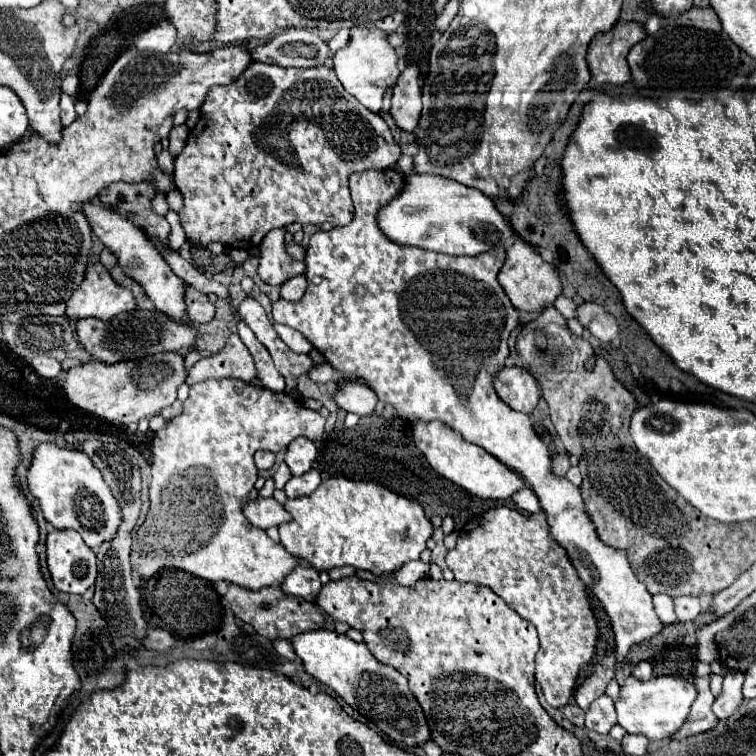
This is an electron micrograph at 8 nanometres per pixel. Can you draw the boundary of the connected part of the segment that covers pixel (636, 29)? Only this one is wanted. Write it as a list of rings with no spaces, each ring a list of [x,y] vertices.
[[[619,21],[613,29],[609,29],[609,33],[599,33],[591,41],[591,49],[589,49],[589,69],[591,69],[591,75],[595,79],[591,79],[587,87],[601,87],[601,85],[607,85],[607,83],[623,85],[629,79],[627,53],[633,45],[637,45],[645,37],[647,37],[647,31],[637,21]]]

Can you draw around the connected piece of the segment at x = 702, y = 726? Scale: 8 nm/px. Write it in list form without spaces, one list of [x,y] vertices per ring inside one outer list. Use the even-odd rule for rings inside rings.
[[[709,677],[699,679],[697,681],[697,701],[693,703],[693,709],[691,709],[685,725],[681,725],[681,729],[677,729],[677,733],[673,733],[673,739],[687,739],[691,735],[713,729],[717,723],[717,717],[711,711],[713,699],[715,697],[709,693]]]

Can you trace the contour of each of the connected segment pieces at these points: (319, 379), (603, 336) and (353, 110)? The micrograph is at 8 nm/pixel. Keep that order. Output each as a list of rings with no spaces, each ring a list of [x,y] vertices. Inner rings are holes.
[[[326,362],[310,370],[307,375],[312,381],[317,383],[326,383],[329,381],[337,382],[340,379],[347,378],[354,380],[357,378],[356,375],[341,373],[333,369],[333,367]]]
[[[597,303],[579,305],[577,307],[577,319],[593,337],[597,337],[603,343],[609,343],[619,335],[615,317],[605,313],[605,309]]]
[[[253,63],[231,85],[209,89],[209,95],[207,95],[205,103],[201,105],[199,127],[189,133],[185,149],[175,157],[173,181],[185,197],[185,205],[179,211],[181,225],[183,225],[185,233],[187,233],[187,239],[191,243],[219,241],[229,249],[251,249],[251,247],[255,247],[255,241],[261,241],[267,235],[267,231],[271,231],[275,227],[287,227],[291,223],[301,223],[301,225],[331,223],[333,227],[343,227],[343,225],[349,225],[349,221],[353,219],[353,205],[351,205],[351,195],[349,195],[349,187],[347,187],[349,177],[353,173],[359,173],[359,171],[389,169],[397,163],[399,157],[401,157],[401,147],[395,143],[395,139],[393,139],[387,123],[381,119],[381,115],[371,113],[361,103],[357,103],[349,93],[339,91],[339,81],[335,79],[335,73],[333,73],[331,67],[321,65],[317,69],[285,69],[285,67],[279,67],[279,65]],[[331,175],[337,175],[337,179],[339,179],[339,187],[333,189],[333,191],[325,187],[325,179],[329,179]]]

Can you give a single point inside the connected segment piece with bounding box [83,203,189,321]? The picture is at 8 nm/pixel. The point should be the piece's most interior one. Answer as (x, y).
(139, 260)

